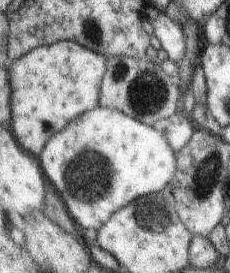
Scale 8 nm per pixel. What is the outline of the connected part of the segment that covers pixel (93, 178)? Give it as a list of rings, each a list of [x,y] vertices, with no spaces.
[[[98,107],[58,133],[48,143],[42,163],[66,199],[71,215],[83,229],[99,231],[130,203],[143,196],[163,193],[177,177],[177,153],[155,126],[120,109]]]

